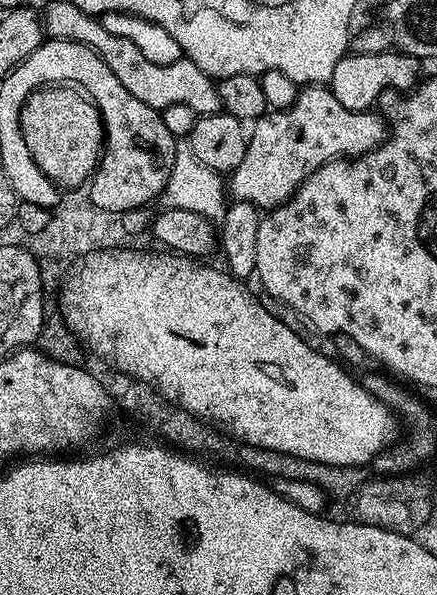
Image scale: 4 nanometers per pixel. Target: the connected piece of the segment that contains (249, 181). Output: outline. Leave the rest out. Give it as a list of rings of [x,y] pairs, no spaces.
[[[305,85],[298,90],[295,105],[282,111],[269,111],[252,124],[247,153],[243,161],[228,176],[227,191],[234,200],[253,203],[258,209],[279,207],[292,197],[311,173],[327,165],[332,159],[356,157],[373,151],[387,138],[387,123],[380,114],[368,111],[343,109],[335,101],[335,93],[325,85]]]

